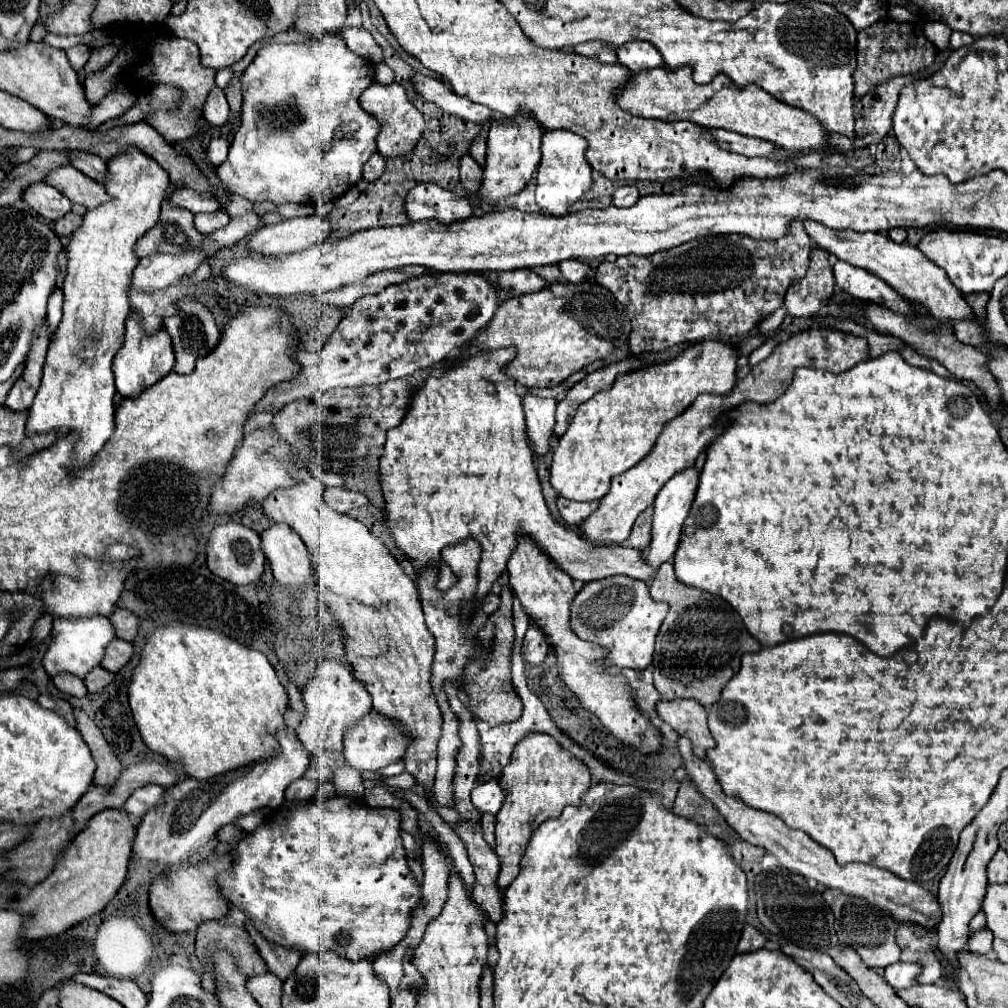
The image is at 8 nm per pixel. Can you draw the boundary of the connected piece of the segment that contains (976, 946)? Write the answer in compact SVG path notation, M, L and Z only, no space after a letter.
M988 927L973 934L968 942L969 950L978 954L986 954L993 947L993 934Z

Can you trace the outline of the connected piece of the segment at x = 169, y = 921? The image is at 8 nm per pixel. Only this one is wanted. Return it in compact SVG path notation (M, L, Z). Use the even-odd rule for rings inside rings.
M231 854L223 856L213 856L195 868L179 868L171 870L161 882L151 884L149 888L149 908L157 922L167 930L167 932L189 932L197 930L199 924L207 920L219 920L229 914L229 900L221 894L217 876L225 870L231 870L233 858Z

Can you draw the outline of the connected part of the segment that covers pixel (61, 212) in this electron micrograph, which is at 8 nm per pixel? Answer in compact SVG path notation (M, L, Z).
M37 182L29 188L29 192L23 196L23 200L37 210L43 218L47 220L57 220L61 216L65 216L71 210L71 202L53 186L45 184L45 182Z

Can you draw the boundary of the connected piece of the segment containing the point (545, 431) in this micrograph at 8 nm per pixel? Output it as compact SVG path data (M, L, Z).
M525 396L525 420L527 420L527 436L531 440L533 452L537 456L545 456L551 448L551 438L555 436L555 406L557 402L551 398L535 398Z

